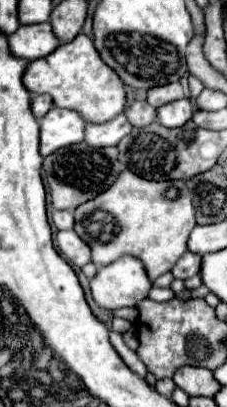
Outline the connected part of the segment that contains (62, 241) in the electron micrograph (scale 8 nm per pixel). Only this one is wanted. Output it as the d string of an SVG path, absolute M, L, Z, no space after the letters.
M61 230L57 232L57 248L65 256L67 262L83 266L91 262L89 246L75 234L75 230Z

